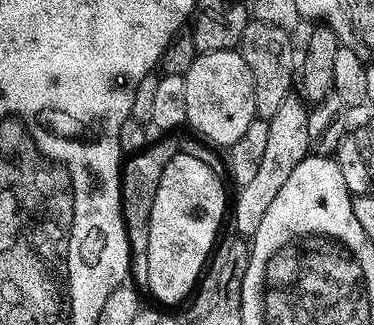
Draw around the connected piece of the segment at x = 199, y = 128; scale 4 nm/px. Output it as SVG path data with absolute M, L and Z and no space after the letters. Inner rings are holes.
M238 50L199 54L186 73L186 95L189 129L194 129L195 135L215 147L229 148L236 144L236 140L240 140L240 135L248 129L248 124L252 124L256 116L252 72L248 64L244 64L244 56Z

